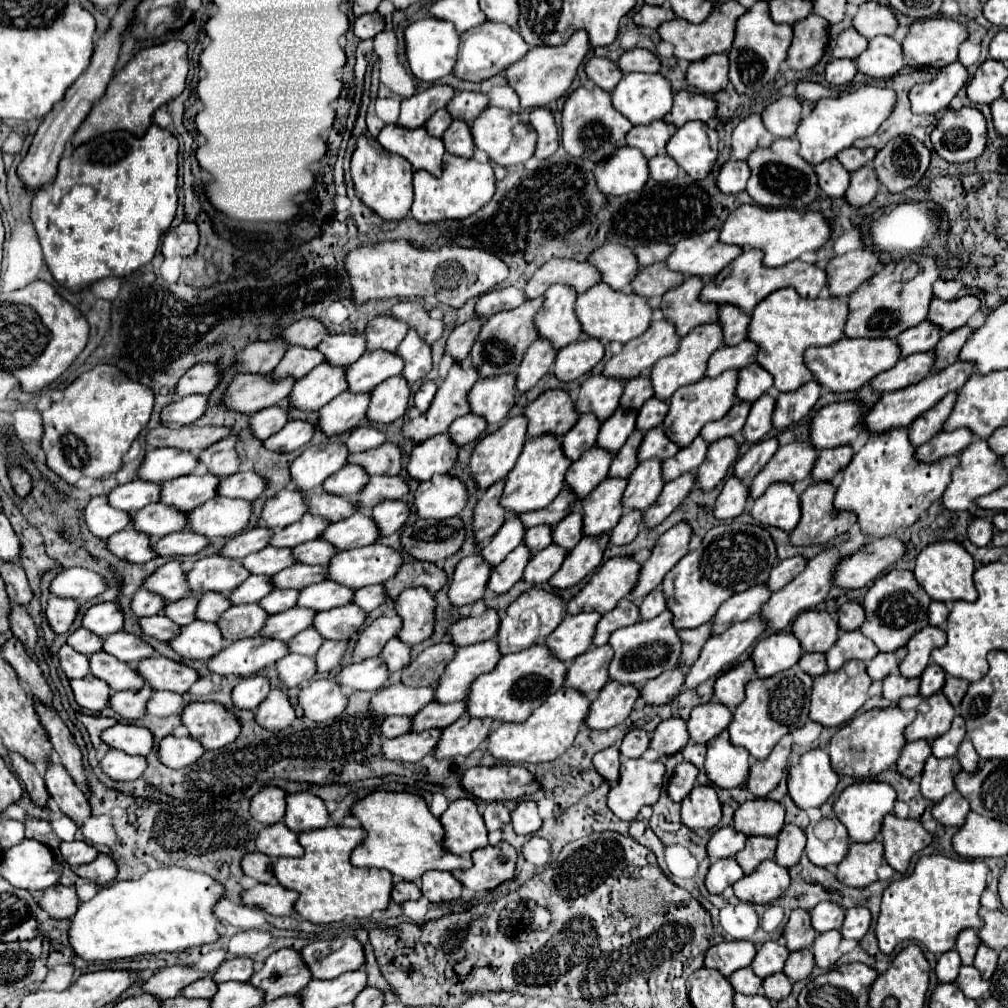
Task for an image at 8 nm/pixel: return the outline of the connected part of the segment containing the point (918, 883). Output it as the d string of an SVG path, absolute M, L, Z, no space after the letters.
M921 856L915 864L915 870L909 876L903 876L901 880L893 880L881 900L881 914L875 926L875 934L879 940L879 948L883 954L891 954L901 942L915 940L925 944L931 952L943 954L943 948L953 948L957 934L965 928L979 930L983 926L983 920L979 918L979 900L985 890L985 878L987 878L989 866L983 860L951 860L945 856Z

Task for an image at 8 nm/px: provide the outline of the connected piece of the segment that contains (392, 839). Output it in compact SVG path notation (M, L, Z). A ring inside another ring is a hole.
M373 792L353 806L353 816L361 820L367 838L351 854L351 864L361 868L385 868L393 876L415 882L429 870L471 868L471 856L457 856L443 848L443 826L429 812L425 800L407 792Z

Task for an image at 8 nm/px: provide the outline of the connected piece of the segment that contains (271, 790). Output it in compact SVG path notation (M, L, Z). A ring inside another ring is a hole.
M265 786L251 798L251 814L263 826L271 826L285 816L285 792L277 786Z

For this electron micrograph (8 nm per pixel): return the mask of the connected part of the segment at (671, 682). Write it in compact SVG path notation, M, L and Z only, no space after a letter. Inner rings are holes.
M681 668L665 670L665 674L653 678L653 682L645 682L645 686L641 686L641 700L651 706L663 706L681 692L683 682L685 674Z

